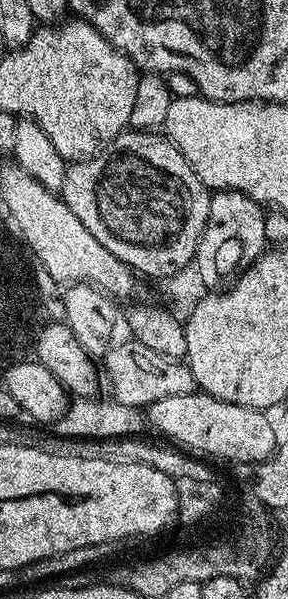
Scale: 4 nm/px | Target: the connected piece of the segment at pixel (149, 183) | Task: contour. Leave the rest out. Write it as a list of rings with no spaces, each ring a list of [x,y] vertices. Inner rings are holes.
[[[126,130],[93,156],[70,163],[65,169],[65,181],[59,195],[71,214],[75,214],[75,218],[79,218],[79,222],[83,222],[83,226],[87,226],[87,230],[91,230],[119,262],[142,277],[168,278],[194,263],[199,238],[207,222],[211,192],[168,136],[157,130]]]

